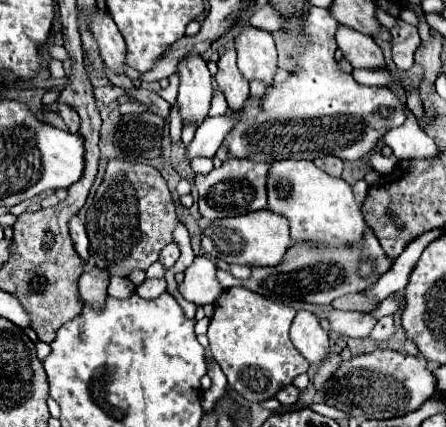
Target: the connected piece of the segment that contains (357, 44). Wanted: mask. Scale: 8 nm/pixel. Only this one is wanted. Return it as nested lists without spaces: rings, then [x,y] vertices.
[[[340,25],[336,31],[336,43],[342,51],[344,59],[358,69],[388,69],[380,47],[374,43],[372,37],[362,35],[350,27]]]

